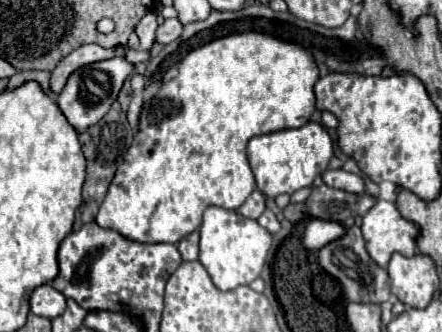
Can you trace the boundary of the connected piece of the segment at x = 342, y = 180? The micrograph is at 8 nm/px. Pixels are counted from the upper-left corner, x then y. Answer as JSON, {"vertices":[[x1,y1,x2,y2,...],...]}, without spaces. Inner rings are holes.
{"vertices":[[343,169,339,171,325,171,323,173,323,183,329,185,329,187,337,187,337,189,343,189,343,191,351,191,351,193,363,193,363,179,355,173,347,173]]}

